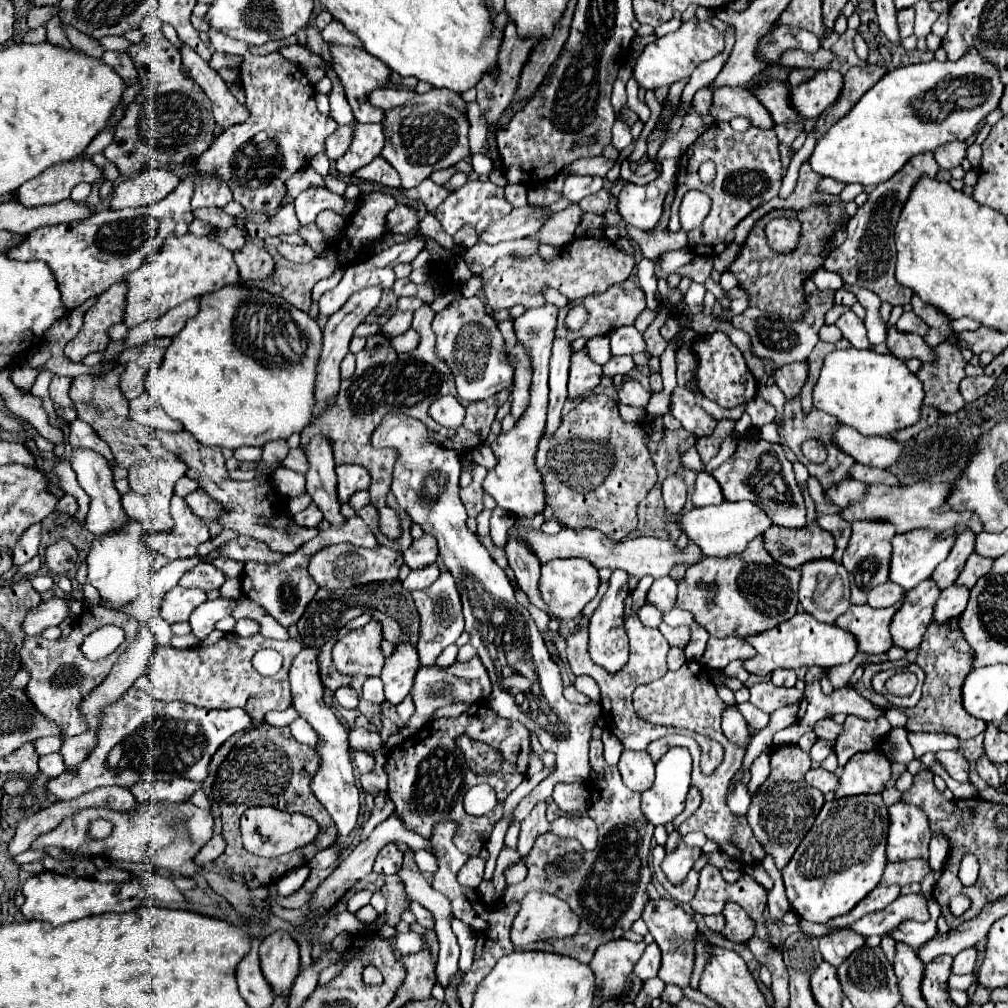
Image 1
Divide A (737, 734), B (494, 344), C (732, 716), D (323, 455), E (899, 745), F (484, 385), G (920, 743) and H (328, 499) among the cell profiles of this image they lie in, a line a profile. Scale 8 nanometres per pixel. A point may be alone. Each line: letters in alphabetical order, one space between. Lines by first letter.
A C
B F
D H
E
G

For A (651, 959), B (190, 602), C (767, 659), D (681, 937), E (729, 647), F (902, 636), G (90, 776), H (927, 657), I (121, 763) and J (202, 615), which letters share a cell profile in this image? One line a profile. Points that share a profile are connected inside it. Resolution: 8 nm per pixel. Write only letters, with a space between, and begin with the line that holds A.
A
B
C
D
E
F
G I
H
J

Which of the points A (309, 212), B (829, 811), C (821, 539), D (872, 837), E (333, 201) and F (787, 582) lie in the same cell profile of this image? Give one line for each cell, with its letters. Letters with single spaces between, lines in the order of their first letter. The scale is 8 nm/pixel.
A E
B D
C
F

